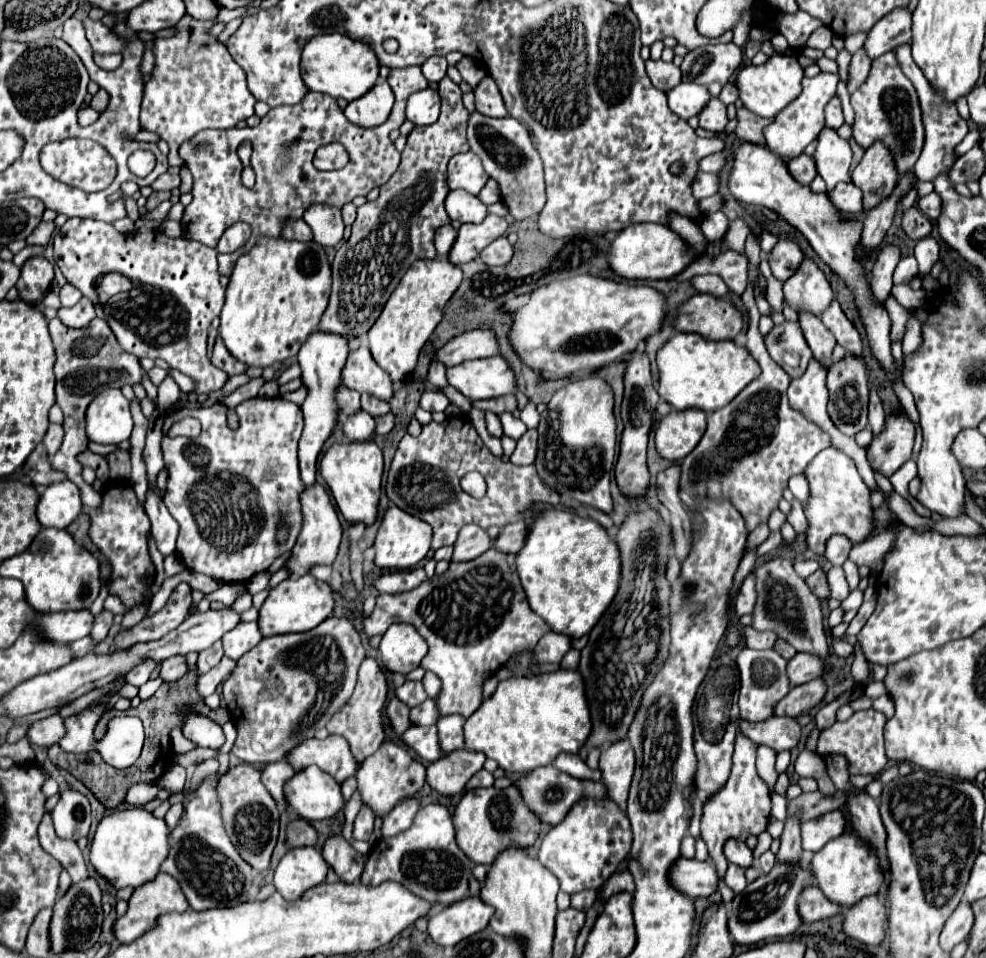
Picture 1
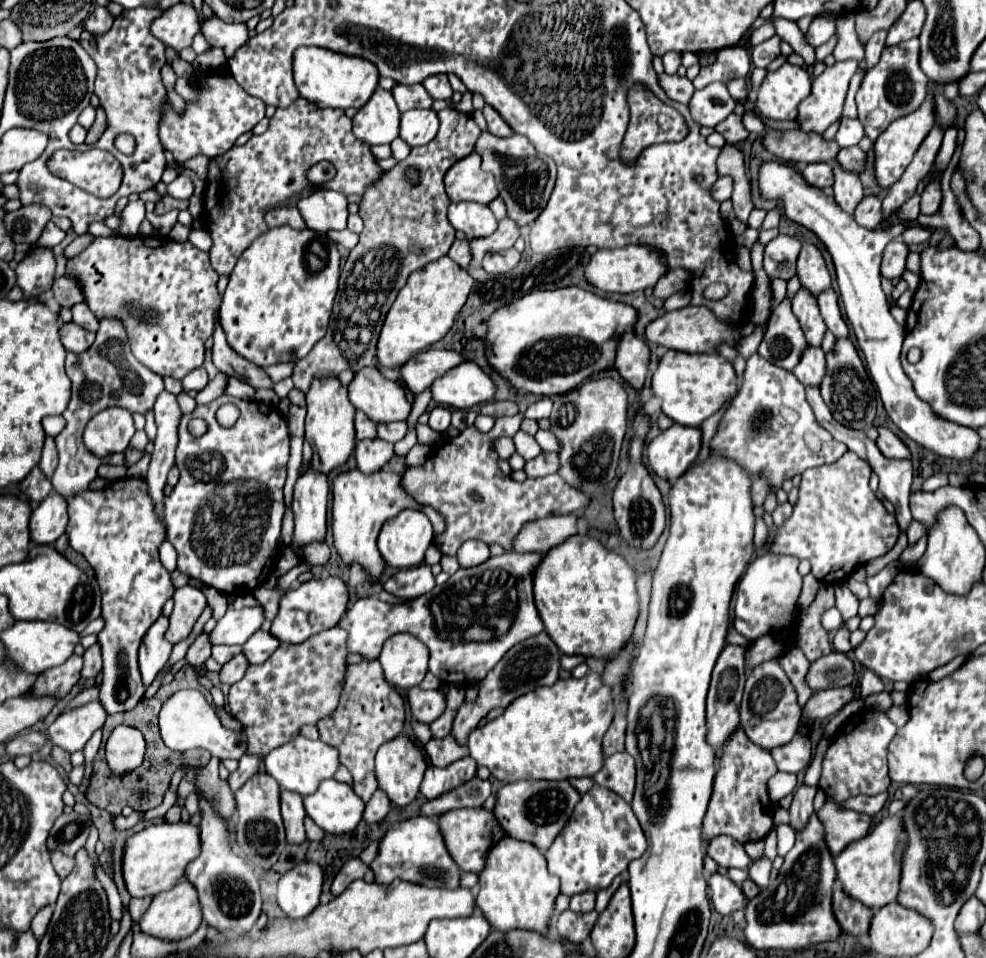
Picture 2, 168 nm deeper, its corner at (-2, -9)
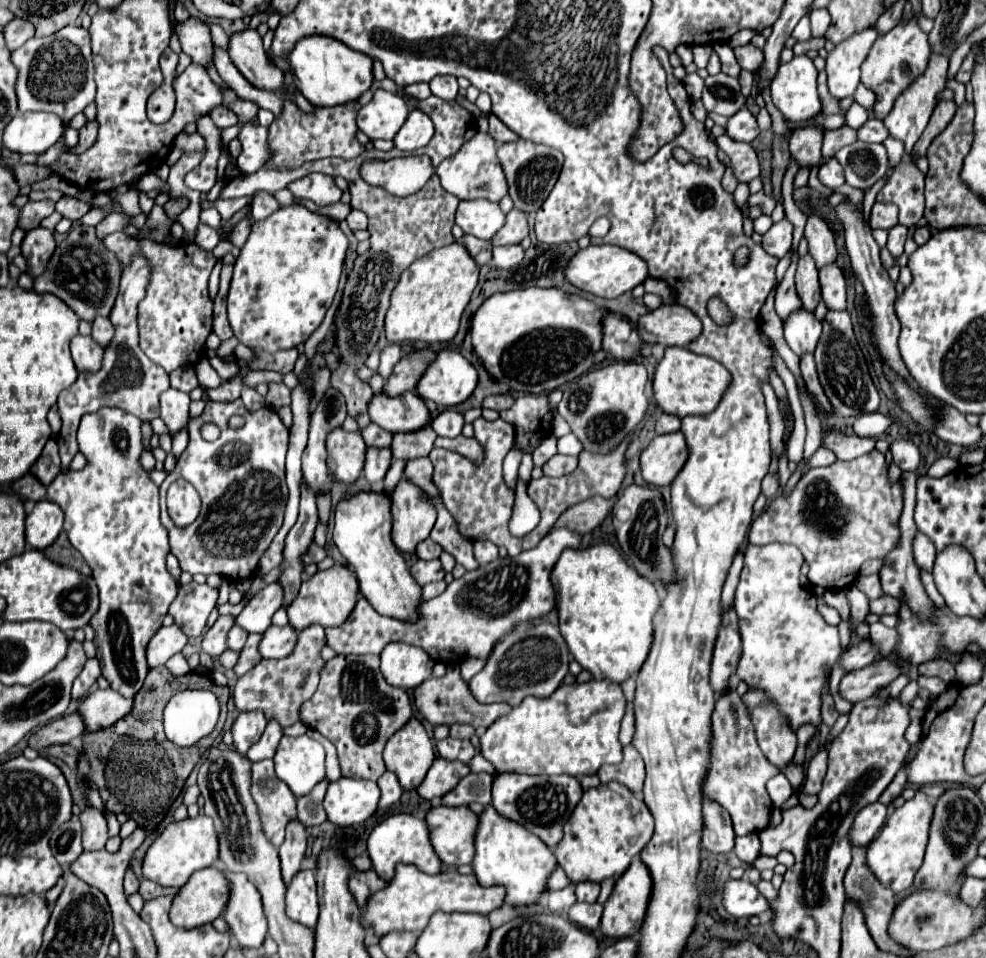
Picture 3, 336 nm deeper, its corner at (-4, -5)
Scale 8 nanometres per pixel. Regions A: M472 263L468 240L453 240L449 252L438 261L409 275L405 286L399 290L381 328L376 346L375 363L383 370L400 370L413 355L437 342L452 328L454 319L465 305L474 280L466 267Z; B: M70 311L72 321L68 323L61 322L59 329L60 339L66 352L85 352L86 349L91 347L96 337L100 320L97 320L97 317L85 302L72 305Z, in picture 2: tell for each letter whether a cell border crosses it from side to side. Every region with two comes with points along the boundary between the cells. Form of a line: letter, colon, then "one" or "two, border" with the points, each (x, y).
A: two, border (445, 256), (448, 256), (465, 269)
B: two, border (72, 321), (89, 331), (95, 332)

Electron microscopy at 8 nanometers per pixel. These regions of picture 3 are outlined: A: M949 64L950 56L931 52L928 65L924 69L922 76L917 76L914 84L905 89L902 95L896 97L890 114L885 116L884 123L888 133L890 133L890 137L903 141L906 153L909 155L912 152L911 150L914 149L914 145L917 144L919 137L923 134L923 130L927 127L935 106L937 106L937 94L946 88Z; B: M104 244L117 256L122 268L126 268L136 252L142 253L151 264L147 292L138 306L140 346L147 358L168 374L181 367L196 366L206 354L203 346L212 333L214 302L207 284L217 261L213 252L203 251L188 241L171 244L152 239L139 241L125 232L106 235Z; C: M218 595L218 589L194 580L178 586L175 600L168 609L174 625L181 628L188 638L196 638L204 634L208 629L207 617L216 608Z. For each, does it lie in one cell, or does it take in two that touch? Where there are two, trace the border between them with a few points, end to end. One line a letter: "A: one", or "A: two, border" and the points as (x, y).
A: one
B: one
C: one

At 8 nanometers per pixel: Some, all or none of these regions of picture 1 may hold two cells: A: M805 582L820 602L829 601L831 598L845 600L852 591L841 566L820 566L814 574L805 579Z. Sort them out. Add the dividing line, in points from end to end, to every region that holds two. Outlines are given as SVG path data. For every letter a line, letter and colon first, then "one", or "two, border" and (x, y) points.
A: two, border (827, 568), (825, 573), (831, 597)

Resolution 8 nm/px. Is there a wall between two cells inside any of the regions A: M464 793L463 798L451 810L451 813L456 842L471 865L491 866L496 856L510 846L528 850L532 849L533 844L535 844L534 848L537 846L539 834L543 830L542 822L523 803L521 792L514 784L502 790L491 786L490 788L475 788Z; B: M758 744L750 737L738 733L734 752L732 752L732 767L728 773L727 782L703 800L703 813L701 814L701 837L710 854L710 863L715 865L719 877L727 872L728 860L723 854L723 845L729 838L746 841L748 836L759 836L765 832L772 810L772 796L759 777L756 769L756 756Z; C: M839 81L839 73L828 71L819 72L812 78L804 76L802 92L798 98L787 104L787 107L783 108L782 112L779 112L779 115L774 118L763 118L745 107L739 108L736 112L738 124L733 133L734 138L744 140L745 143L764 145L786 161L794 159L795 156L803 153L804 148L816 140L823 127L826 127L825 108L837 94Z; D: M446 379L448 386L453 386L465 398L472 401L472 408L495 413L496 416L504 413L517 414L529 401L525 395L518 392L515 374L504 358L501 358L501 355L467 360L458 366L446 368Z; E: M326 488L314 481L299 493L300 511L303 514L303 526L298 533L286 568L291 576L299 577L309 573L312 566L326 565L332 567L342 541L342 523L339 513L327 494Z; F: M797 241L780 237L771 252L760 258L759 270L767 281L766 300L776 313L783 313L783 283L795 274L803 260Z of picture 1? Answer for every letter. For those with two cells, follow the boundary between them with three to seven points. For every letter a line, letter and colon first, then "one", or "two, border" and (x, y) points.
A: one
B: one
C: two, border (774, 118), (763, 130), (765, 145)
D: two, border (472, 401), (512, 393), (515, 396), (518, 411)
E: one
F: two, border (766, 256), (770, 271), (783, 282)

